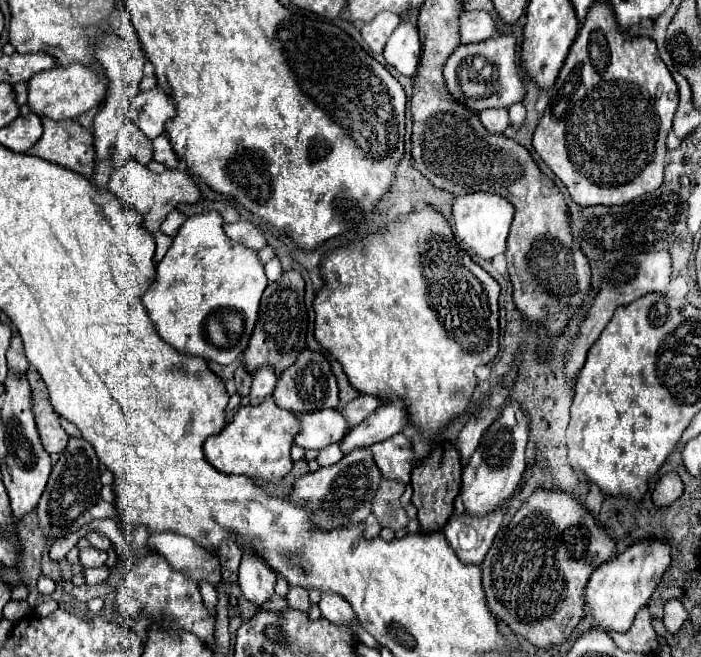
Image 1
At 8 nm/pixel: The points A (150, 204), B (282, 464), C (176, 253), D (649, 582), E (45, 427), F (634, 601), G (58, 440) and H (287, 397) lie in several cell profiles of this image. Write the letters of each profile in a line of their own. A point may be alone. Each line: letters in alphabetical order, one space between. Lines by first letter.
A
B
C
D F
E G
H

